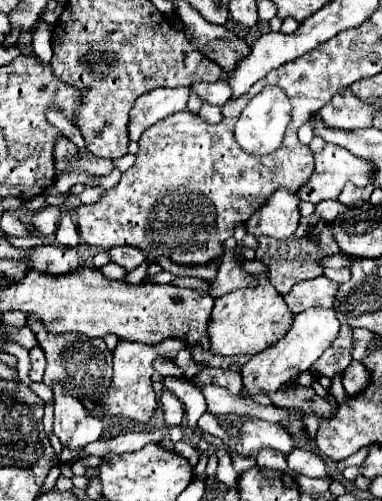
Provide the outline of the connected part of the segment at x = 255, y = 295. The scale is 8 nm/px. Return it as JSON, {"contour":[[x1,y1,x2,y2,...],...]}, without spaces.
{"contour":[[256,272,252,276,256,276,258,286,242,288,216,298,208,334,210,350,220,356,258,354,276,340,280,340,292,324,292,312,288,310,284,296,270,284,268,272]]}

